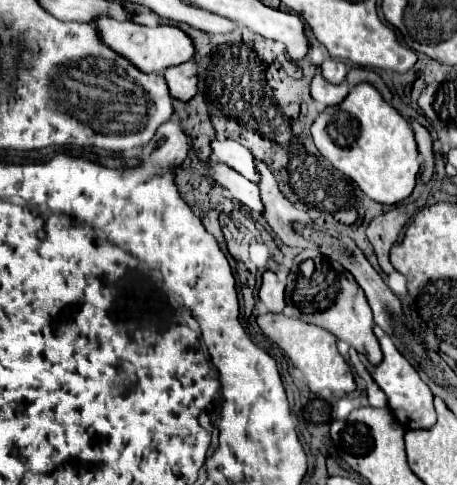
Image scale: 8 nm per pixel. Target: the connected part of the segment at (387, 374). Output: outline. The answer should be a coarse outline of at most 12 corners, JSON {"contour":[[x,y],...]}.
{"contour":[[374,326],[384,360],[362,358],[408,430],[436,424],[432,390]]}

